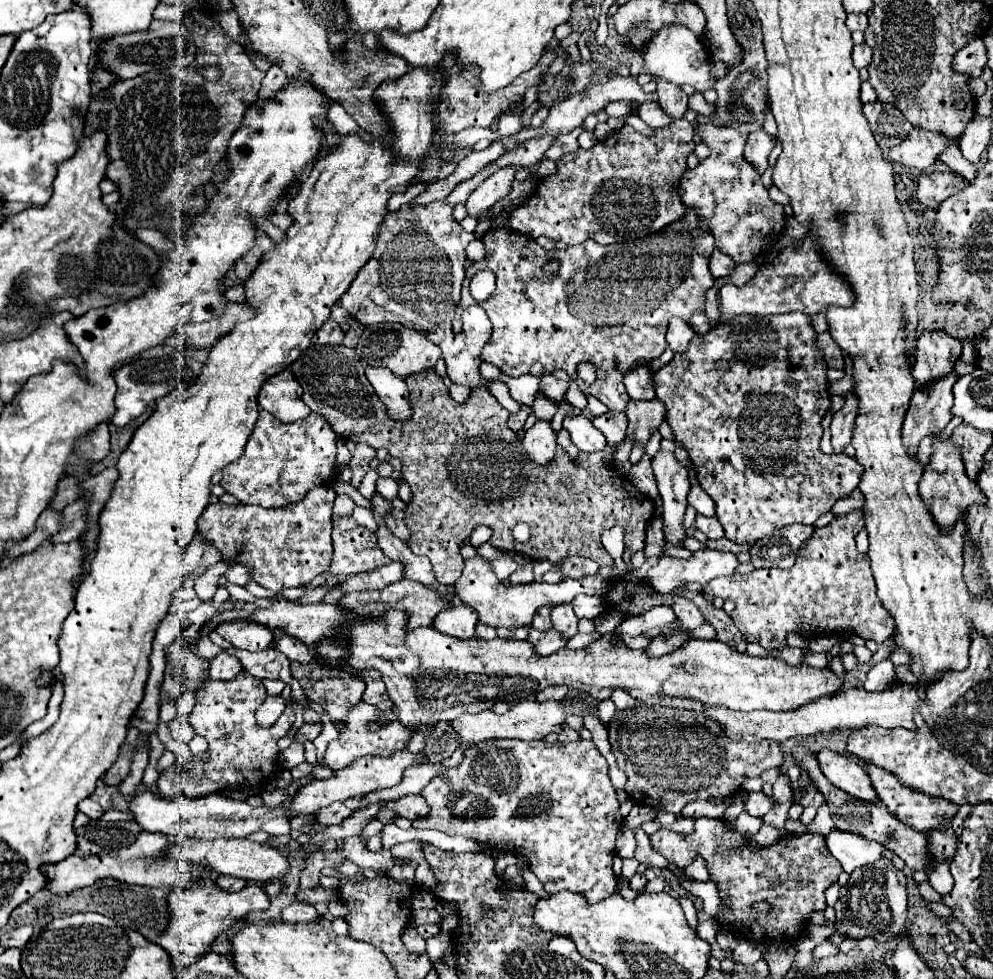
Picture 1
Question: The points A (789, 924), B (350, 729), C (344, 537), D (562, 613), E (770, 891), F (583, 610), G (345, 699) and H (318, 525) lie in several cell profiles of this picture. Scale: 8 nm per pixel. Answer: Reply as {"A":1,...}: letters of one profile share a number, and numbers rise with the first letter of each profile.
{"A":1,"B":2,"C":3,"D":4,"E":1,"F":5,"G":6,"H":7}

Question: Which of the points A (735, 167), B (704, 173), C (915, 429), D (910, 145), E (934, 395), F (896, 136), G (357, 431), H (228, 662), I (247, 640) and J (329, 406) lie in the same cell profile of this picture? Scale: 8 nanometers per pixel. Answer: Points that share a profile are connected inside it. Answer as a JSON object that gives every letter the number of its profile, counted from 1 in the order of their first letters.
{"A":1,"B":1,"C":2,"D":3,"E":2,"F":4,"G":5,"H":6,"I":7,"J":5}

